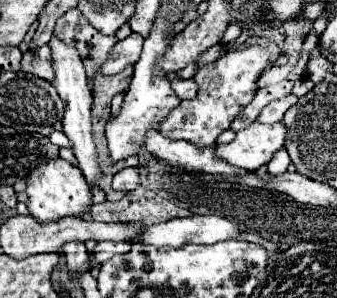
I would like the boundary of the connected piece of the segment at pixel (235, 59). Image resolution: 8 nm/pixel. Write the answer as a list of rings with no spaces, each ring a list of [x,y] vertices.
[[[251,45],[241,49],[227,51],[215,63],[201,67],[195,73],[195,83],[199,85],[197,97],[189,103],[181,101],[159,125],[161,135],[167,139],[185,139],[197,143],[199,147],[215,145],[215,139],[229,129],[231,121],[241,113],[245,105],[249,105],[257,93],[257,81],[265,69],[271,67],[271,51],[263,45]]]

